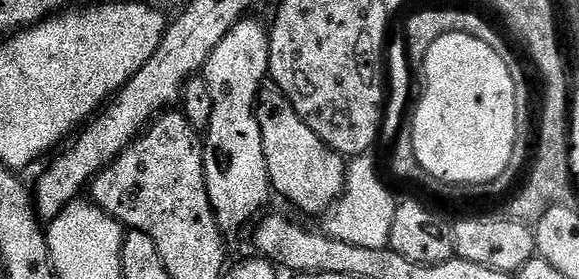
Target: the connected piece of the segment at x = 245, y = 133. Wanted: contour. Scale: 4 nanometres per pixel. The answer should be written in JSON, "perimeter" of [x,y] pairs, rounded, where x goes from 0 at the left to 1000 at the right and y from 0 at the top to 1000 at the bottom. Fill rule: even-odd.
{"perimeter":[[[434,65],[411,72],[397,118],[377,147],[370,190],[363,190],[352,222],[349,258],[370,362],[363,448],[351,487],[356,677],[366,746],[373,753],[377,806],[389,835],[408,828],[428,796],[434,803],[458,753],[454,742],[463,710],[473,699],[466,606],[459,591],[459,534],[453,534],[453,462],[442,416],[451,308],[465,280],[466,111],[458,86],[454,97],[446,72]]]}

